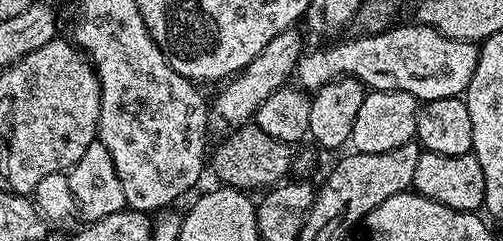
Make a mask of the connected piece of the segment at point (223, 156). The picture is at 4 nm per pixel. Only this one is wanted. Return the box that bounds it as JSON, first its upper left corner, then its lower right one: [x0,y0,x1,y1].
[210,124,294,192]

